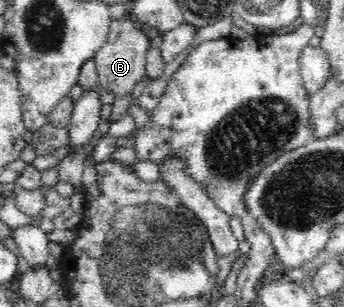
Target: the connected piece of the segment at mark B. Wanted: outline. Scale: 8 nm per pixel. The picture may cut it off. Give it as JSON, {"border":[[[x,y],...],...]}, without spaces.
{"border":[[[127,18],[116,19],[110,25],[106,43],[94,53],[100,87],[111,91],[113,97],[124,97],[132,93],[134,86],[146,74],[147,51],[151,44],[151,38],[146,36],[142,28],[136,27],[132,21]]]}

